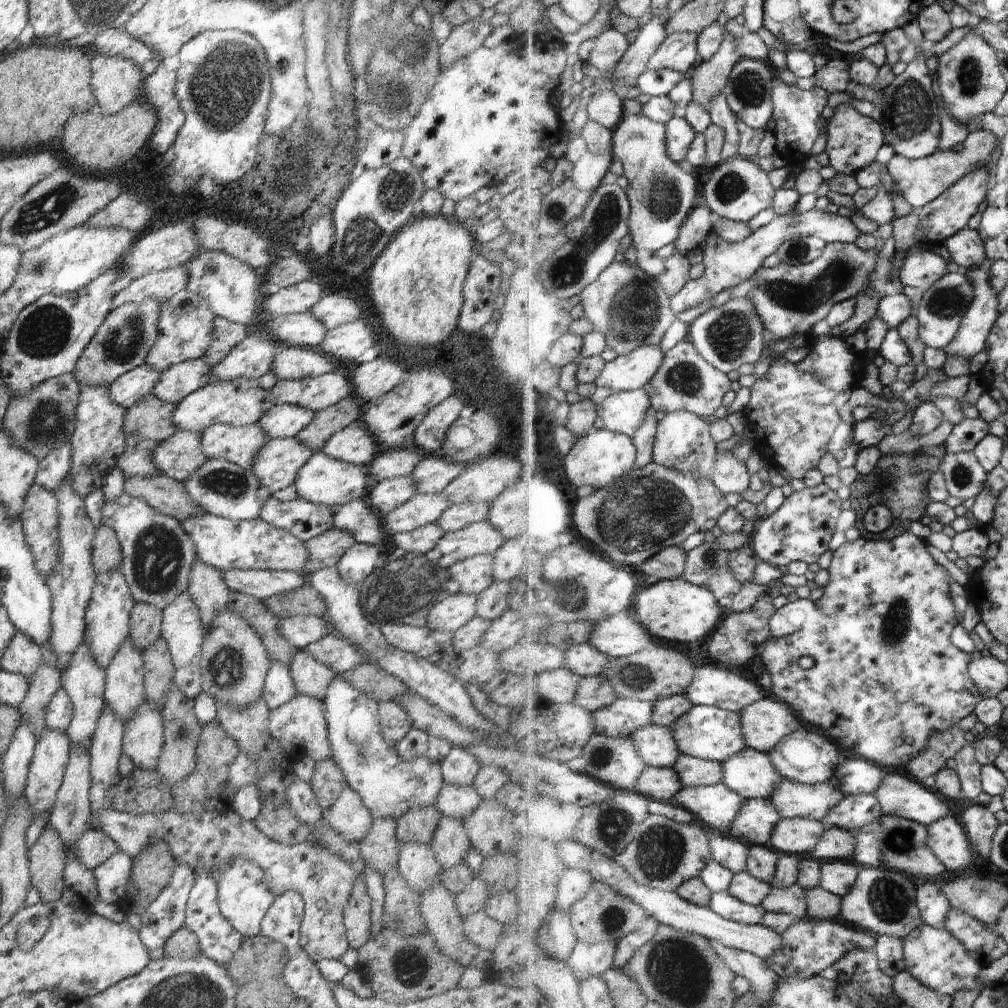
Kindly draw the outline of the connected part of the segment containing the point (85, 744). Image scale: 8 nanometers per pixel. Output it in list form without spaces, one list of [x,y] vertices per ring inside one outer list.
[[[85,641],[77,648],[69,666],[62,671],[61,687],[68,693],[73,704],[73,717],[69,727],[65,730],[66,736],[72,745],[77,745],[89,752],[98,719],[106,706],[104,700],[105,670],[94,662],[94,657],[85,645]]]

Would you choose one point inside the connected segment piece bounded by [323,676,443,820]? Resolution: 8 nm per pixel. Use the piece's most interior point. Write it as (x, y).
(388, 786)

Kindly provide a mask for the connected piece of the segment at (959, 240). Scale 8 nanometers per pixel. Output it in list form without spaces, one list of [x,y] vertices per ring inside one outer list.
[[[966,227],[964,231],[948,240],[946,245],[952,259],[963,271],[970,272],[982,267],[989,260],[985,238],[979,230]]]

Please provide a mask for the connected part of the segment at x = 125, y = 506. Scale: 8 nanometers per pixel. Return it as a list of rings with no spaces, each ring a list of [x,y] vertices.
[[[122,493],[117,499],[102,505],[102,525],[113,528],[121,546],[120,571],[124,575],[135,603],[148,603],[163,611],[178,595],[189,587],[189,574],[197,557],[195,544],[182,530],[181,522],[174,517],[160,514],[141,498]]]

